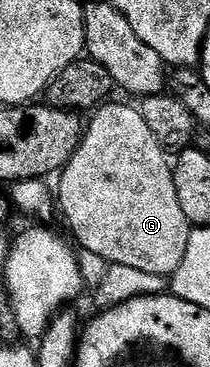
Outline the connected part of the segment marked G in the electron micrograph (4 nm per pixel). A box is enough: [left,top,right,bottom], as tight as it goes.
[57,108,193,278]

